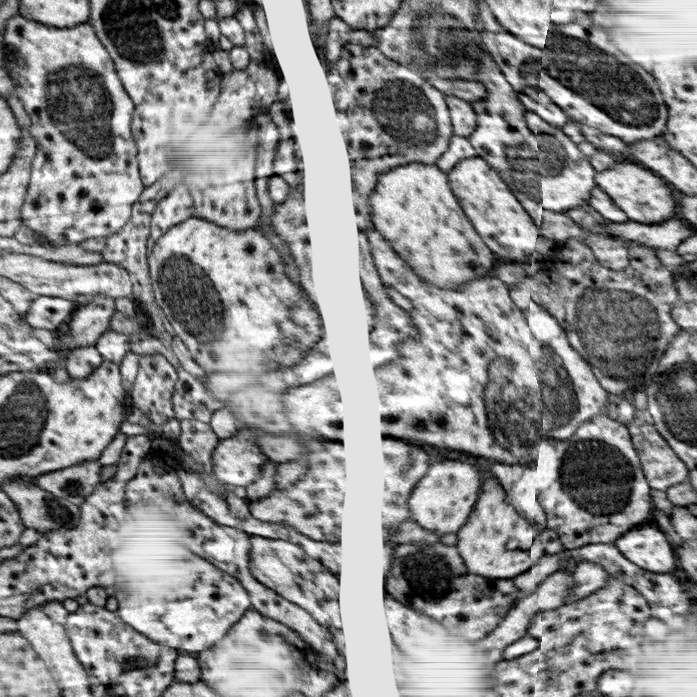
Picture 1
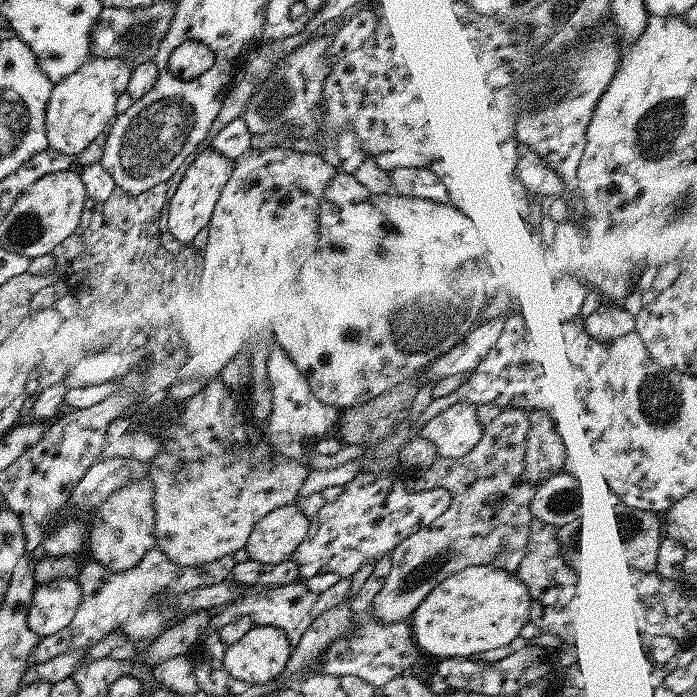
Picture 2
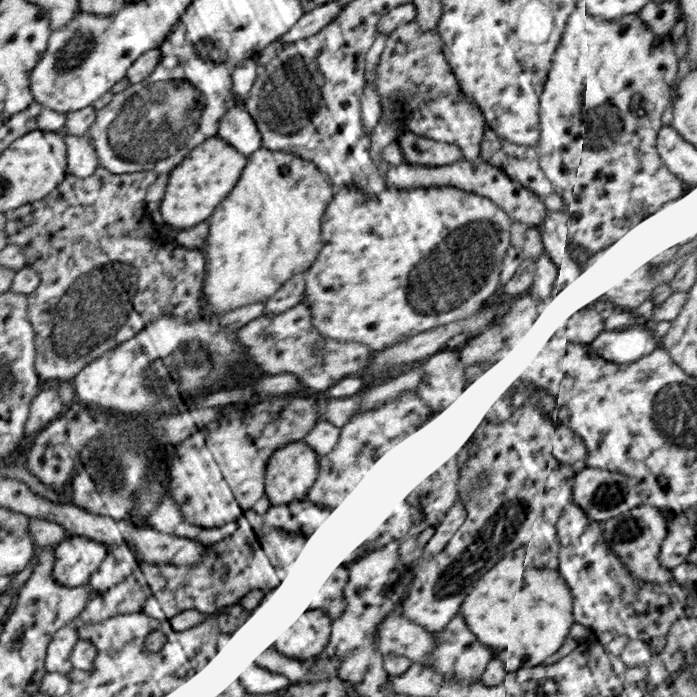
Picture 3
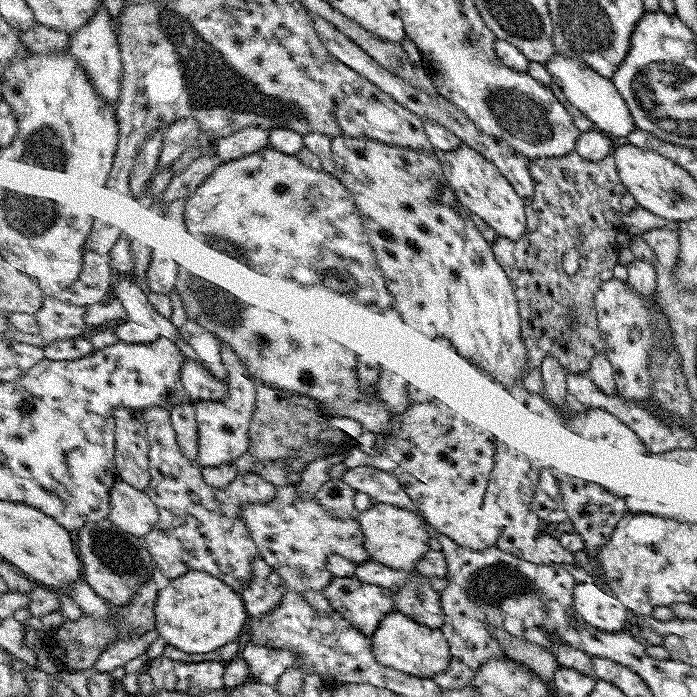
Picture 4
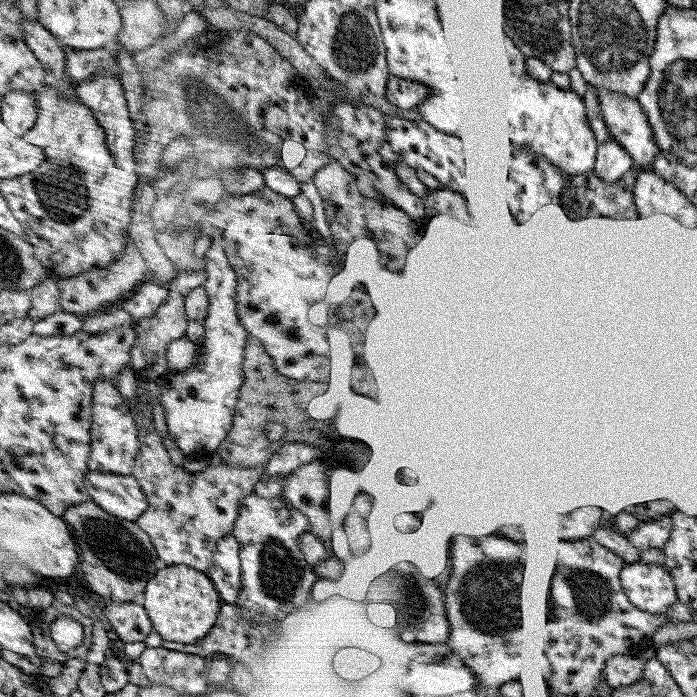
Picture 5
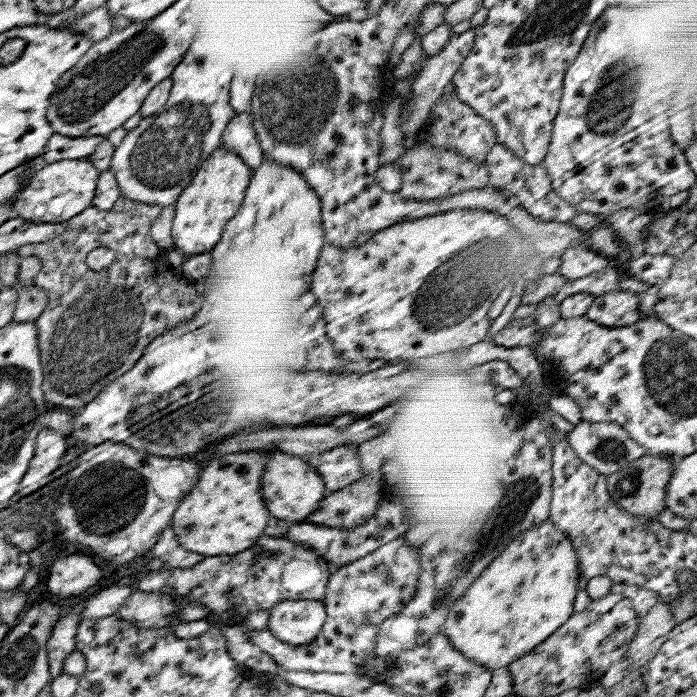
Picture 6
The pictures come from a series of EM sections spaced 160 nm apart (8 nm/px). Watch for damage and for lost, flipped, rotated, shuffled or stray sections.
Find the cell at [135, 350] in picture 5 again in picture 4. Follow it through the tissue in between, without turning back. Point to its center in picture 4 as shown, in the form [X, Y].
[162, 273]

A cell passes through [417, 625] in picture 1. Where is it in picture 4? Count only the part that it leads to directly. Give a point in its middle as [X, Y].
[423, 652]

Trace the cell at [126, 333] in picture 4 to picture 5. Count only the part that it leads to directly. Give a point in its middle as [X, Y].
[150, 298]

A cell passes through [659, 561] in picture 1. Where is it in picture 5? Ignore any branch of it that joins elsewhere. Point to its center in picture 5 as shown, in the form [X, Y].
[648, 587]

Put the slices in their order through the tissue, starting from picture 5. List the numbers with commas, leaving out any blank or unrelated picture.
5, 4, 2, 3, 6, 1

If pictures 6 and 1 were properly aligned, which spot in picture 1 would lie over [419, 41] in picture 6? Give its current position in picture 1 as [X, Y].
[262, 53]

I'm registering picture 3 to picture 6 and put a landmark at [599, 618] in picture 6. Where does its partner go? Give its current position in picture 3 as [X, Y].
[590, 657]

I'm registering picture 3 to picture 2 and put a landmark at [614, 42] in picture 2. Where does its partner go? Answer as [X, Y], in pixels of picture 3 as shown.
[551, 29]

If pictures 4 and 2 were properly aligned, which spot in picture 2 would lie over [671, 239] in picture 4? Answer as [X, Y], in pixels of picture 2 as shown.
[24, 276]

